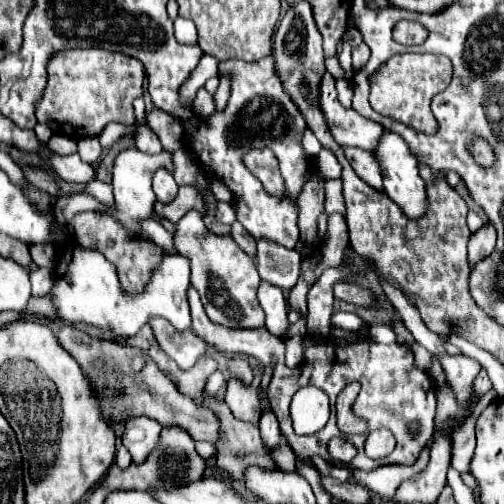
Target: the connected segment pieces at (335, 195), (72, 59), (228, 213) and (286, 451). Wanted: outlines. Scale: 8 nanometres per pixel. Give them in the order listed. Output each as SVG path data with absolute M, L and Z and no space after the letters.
M341 179L325 181L325 211L327 213L343 213L343 193L341 193Z
M105 49L59 51L59 55L51 55L51 63L47 65L47 85L43 89L41 99L35 103L37 121L49 125L55 135L67 135L75 141L99 135L111 121L131 125L135 123L133 101L143 95L143 79L145 79L143 65L137 59L127 57L123 53L111 53Z
M217 203L217 219L225 225L233 225L235 221L235 211L229 203Z
M287 445L277 447L273 451L273 459L281 467L281 471L293 471L295 469L295 455L293 455L291 447L287 447Z

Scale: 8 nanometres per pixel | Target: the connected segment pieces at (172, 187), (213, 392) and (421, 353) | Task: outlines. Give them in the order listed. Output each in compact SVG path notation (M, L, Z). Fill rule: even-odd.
M165 169L157 171L153 177L153 191L155 191L159 203L171 203L177 195L177 183L175 183L173 175L169 175L169 171L165 171Z
M215 371L213 375L209 375L207 383L205 383L205 393L203 395L209 395L209 397L215 397L219 401L225 399L225 389L227 389L227 379L221 371Z
M415 343L415 363L417 363L417 367L421 369L421 371L429 371L429 367L431 367L431 353L425 349L425 347L421 347L419 343Z

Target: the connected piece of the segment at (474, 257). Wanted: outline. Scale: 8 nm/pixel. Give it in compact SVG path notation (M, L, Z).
M491 225L479 229L477 233L471 235L471 239L469 239L469 263L471 263L471 267L493 253L495 239L497 239L497 235L495 235L495 229Z

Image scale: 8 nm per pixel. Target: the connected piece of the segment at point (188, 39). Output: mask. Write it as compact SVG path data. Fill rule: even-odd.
M183 17L175 19L175 37L179 43L187 43L187 45L195 45L197 43L197 31L195 25Z

